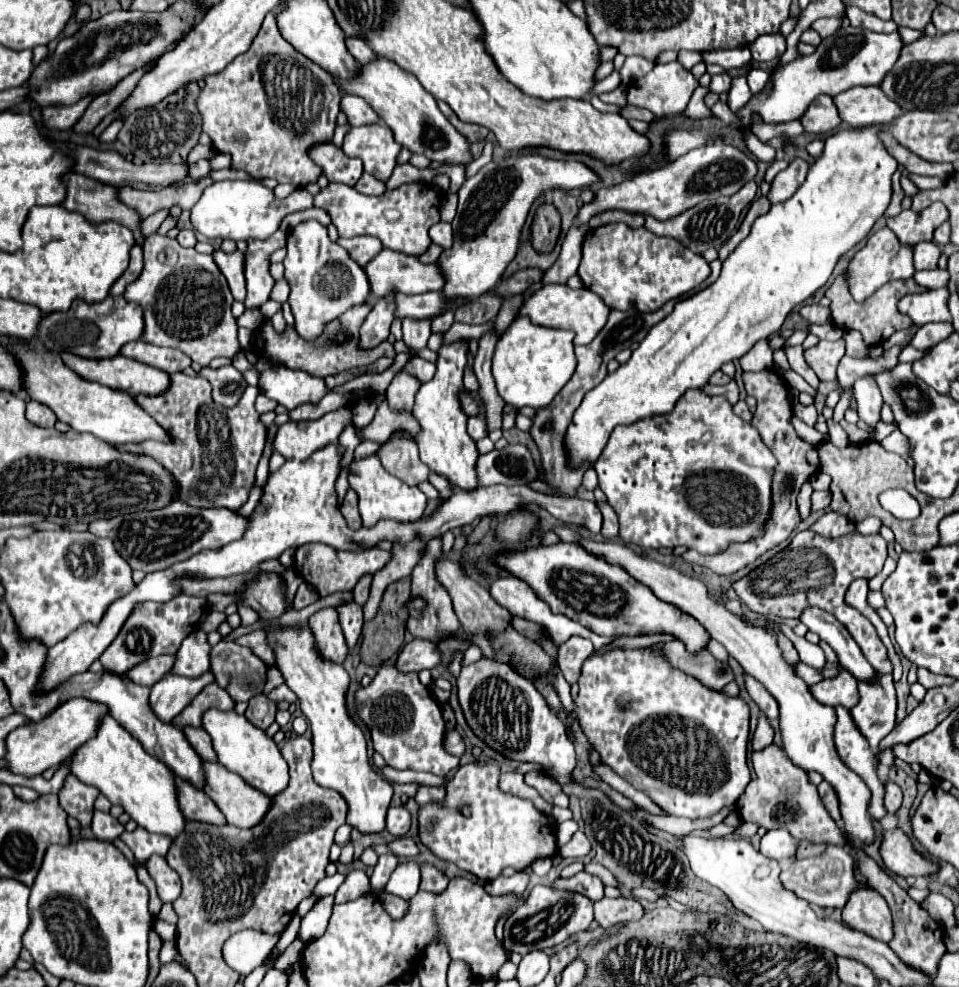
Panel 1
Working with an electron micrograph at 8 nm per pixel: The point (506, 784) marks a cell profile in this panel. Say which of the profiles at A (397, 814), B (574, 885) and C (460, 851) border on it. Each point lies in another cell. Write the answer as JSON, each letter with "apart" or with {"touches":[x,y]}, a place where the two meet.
{"A":"apart","B":"apart","C":{"touches":[519,795]}}

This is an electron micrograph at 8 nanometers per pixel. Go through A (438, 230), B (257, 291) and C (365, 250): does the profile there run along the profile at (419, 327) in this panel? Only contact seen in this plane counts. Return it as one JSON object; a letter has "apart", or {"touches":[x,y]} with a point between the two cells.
{"A":"apart","B":"apart","C":"apart"}

